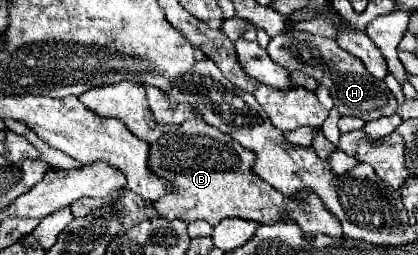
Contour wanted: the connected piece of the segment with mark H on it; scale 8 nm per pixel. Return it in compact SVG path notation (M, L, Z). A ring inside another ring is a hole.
M286 24L284 32L270 38L268 54L274 62L284 66L288 72L302 72L314 78L320 86L326 86L334 98L334 108L340 114L352 114L368 122L380 116L390 116L398 108L398 102L394 94L386 88L386 84L382 80L376 80L374 76L368 76L368 70L360 64L360 60L340 50L332 38L294 30L290 24Z

